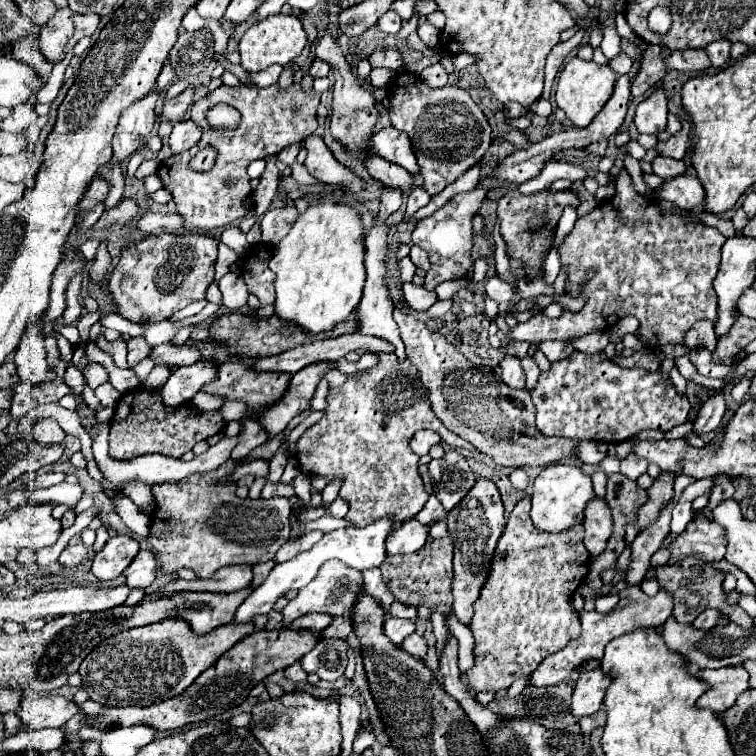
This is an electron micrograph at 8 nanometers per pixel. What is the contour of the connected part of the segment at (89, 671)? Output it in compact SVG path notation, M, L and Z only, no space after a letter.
M164 620L140 628L132 628L126 632L116 634L112 640L100 642L82 662L80 676L82 676L82 688L88 692L90 700L100 702L102 706L150 706L156 702L170 700L178 694L182 694L206 668L210 668L226 650L230 650L238 640L254 632L254 624L224 624L220 628L214 628L212 632L204 636L196 636L184 620Z

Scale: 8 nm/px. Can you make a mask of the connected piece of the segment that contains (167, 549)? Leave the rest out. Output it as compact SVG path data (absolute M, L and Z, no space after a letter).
M228 460L212 472L192 474L188 480L176 484L152 486L156 508L152 512L148 542L154 546L164 574L192 568L198 578L208 578L222 566L270 562L278 548L290 538L290 500L240 500L234 494L236 484L218 484L218 480L230 476L234 468L236 464Z

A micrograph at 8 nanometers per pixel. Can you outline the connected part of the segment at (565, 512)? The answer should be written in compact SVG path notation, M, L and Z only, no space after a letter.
M552 464L546 466L538 478L534 480L532 492L532 522L536 528L558 534L570 526L576 526L584 520L584 508L594 498L594 488L590 476L582 472L580 466L574 464Z

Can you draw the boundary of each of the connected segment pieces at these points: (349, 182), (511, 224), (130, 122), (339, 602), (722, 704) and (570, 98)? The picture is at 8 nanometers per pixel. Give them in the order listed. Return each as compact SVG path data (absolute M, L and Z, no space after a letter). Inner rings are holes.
M308 136L304 138L302 146L306 148L308 156L306 156L306 170L320 180L326 180L330 184L342 184L346 186L350 192L360 192L364 188L364 182L360 178L356 178L348 168L344 168L328 150L328 146L322 142L322 136Z
M510 190L506 196L500 198L498 202L498 218L500 218L500 232L502 232L502 238L506 242L506 254L508 258L514 258L514 260L520 260L524 270L526 270L526 278L528 280L534 280L538 276L544 274L542 270L542 264L544 264L544 258L546 254L552 250L554 246L554 230L558 226L558 220L564 212L566 206L572 206L572 208L578 208L580 206L580 198L570 192L570 190L562 190L562 192L550 192L550 190L542 190L542 192L536 192L536 194L520 194L518 190ZM546 212L550 216L550 224L552 224L552 230L550 226L546 226L544 230L540 230L542 234L530 234L528 232L528 220L534 216L534 214L542 214Z
M150 92L146 98L134 102L130 108L126 108L120 116L120 124L116 128L112 146L114 156L108 164L112 168L114 164L122 164L130 154L134 154L138 148L146 146L148 136L154 128L154 106L158 100L158 92Z
M330 560L328 564L322 564L316 578L304 586L296 598L288 602L288 606L282 610L282 628L288 628L296 618L302 618L310 612L326 612L330 616L344 616L348 610L352 610L358 592L362 590L362 574L354 568L348 568L346 564L338 560Z
M734 666L734 668L720 668L720 670L700 670L698 678L710 684L712 688L700 696L698 706L700 708L710 708L714 712L726 712L736 704L736 698L750 688L748 680L750 674L744 666Z
M574 56L560 72L558 86L556 86L556 104L558 104L558 108L562 108L566 112L566 118L576 128L584 128L594 120L594 116L602 110L602 106L612 96L616 78L618 76L610 66L600 66L596 62L586 62L586 60L580 60L578 56Z

